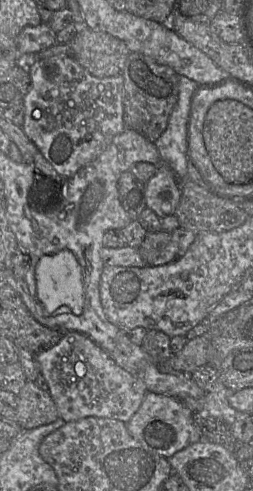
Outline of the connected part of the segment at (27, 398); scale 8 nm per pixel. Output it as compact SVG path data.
M34 381L25 383L17 394L16 421L23 430L50 424L59 418L56 405L49 394Z

